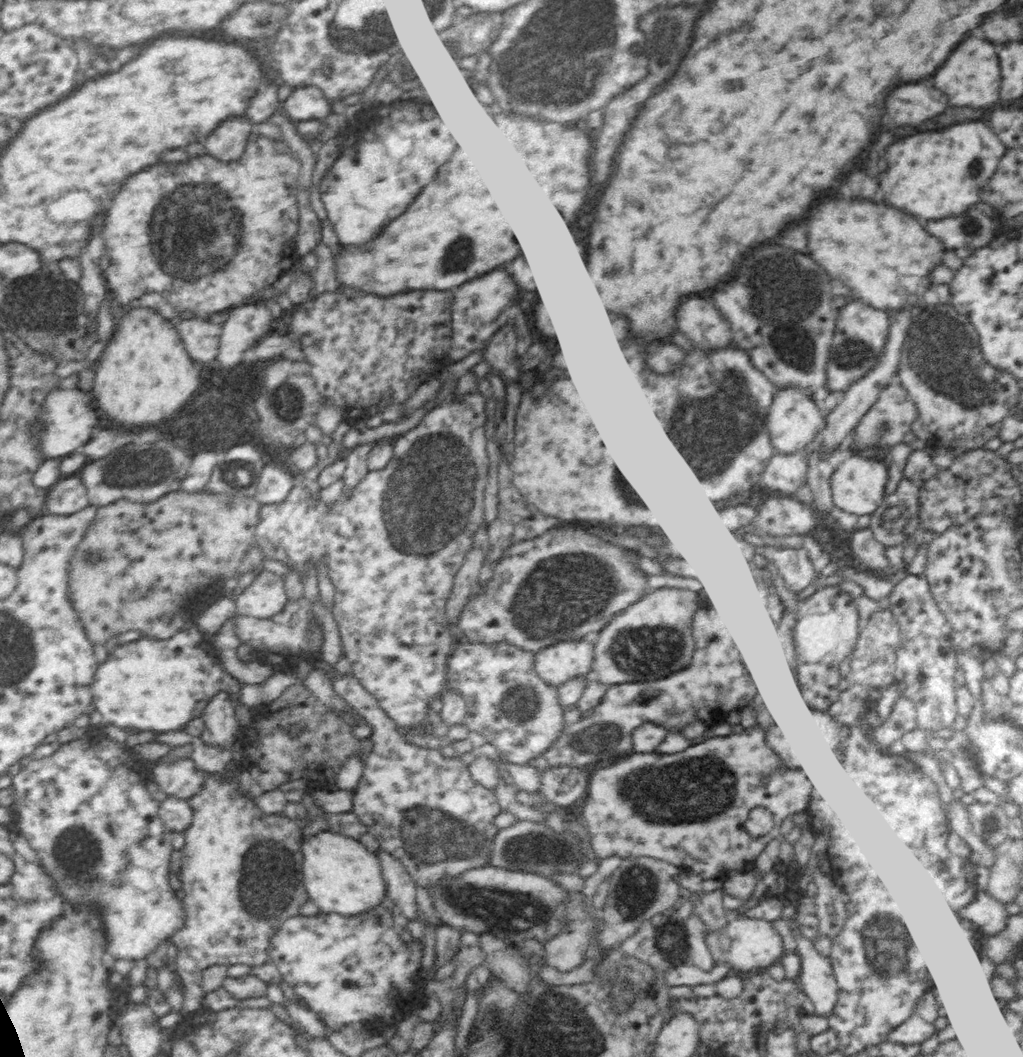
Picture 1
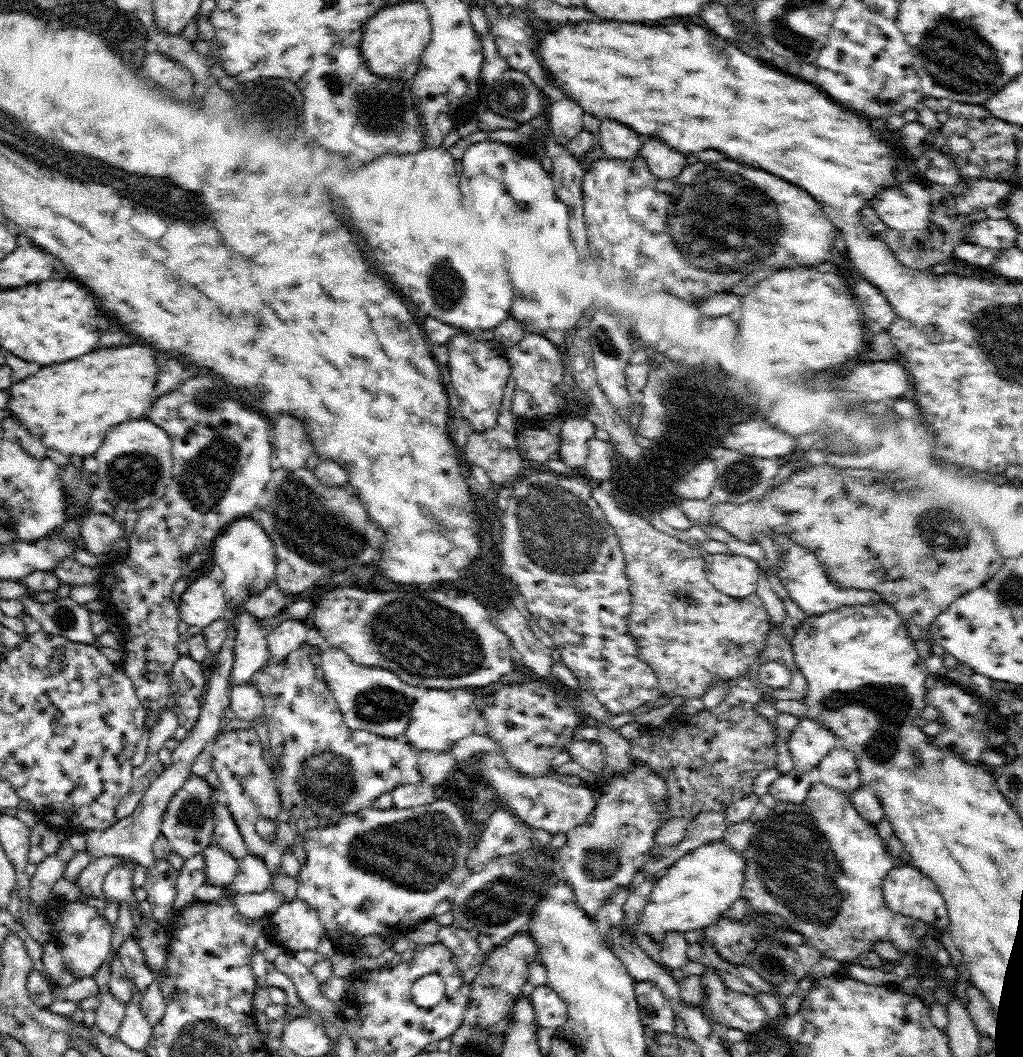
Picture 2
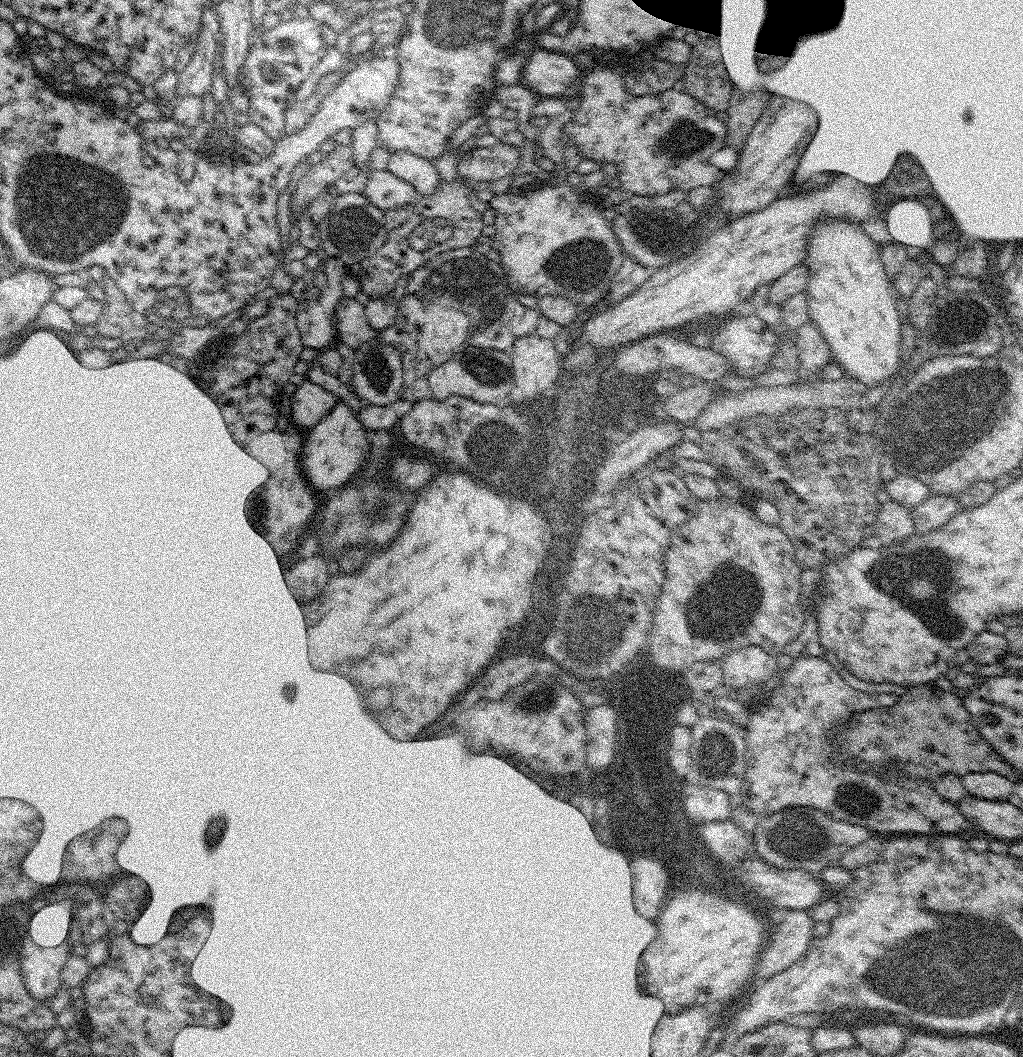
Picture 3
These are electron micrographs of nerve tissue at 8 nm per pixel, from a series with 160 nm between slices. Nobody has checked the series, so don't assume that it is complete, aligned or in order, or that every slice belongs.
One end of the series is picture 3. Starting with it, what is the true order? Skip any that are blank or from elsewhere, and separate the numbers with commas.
3, 2, 1

